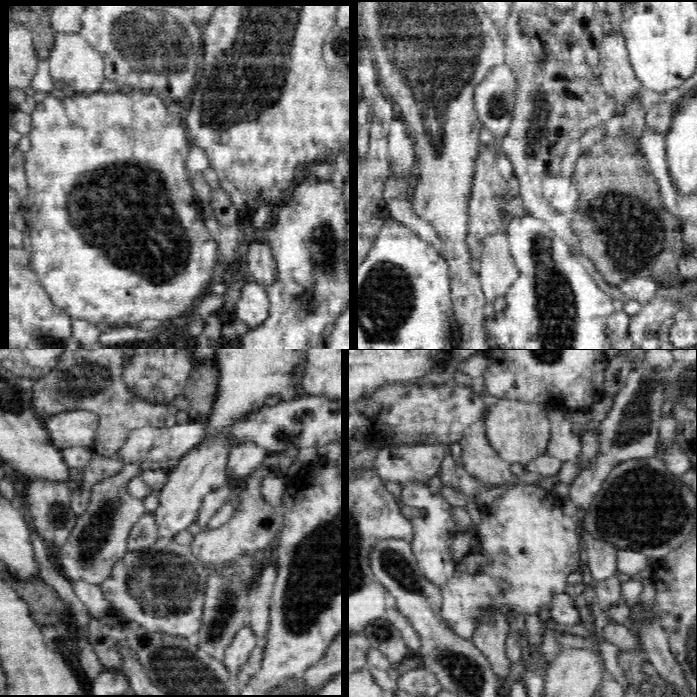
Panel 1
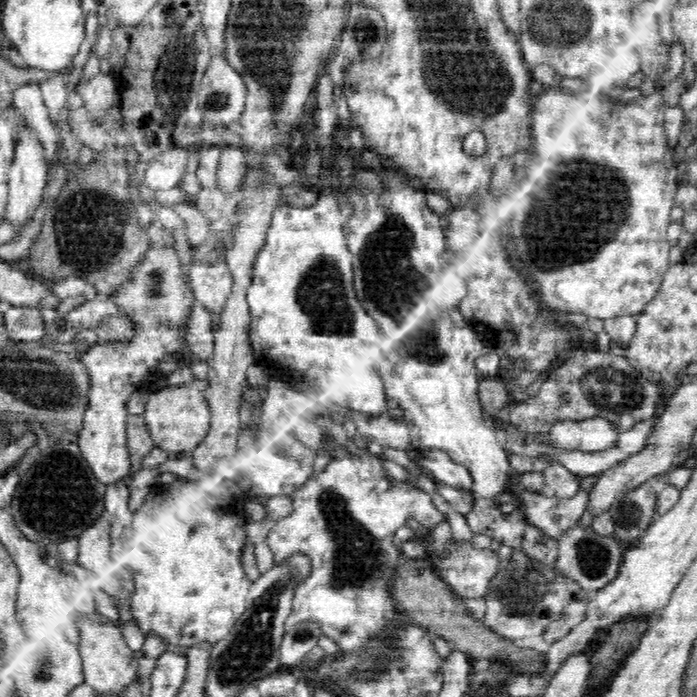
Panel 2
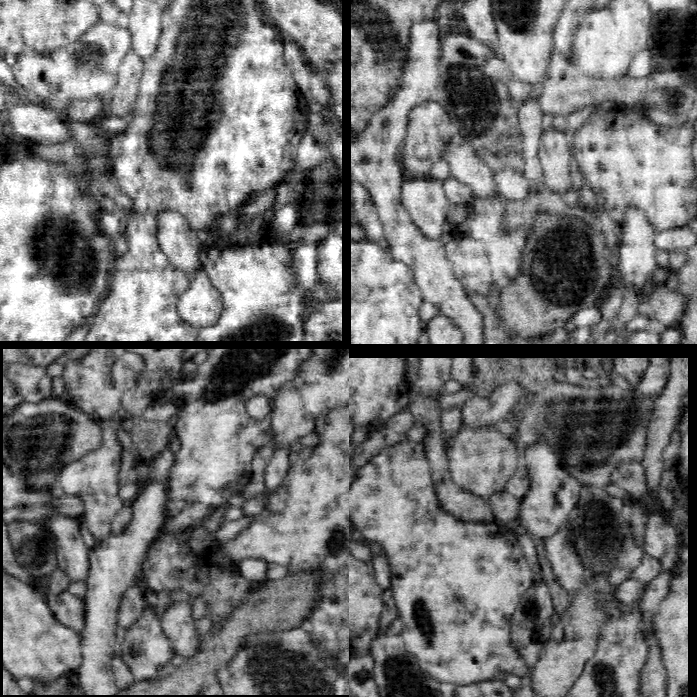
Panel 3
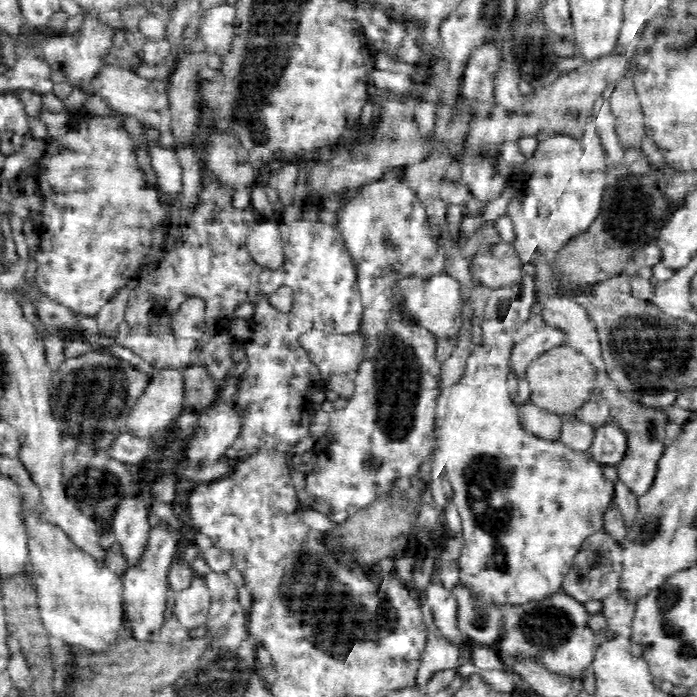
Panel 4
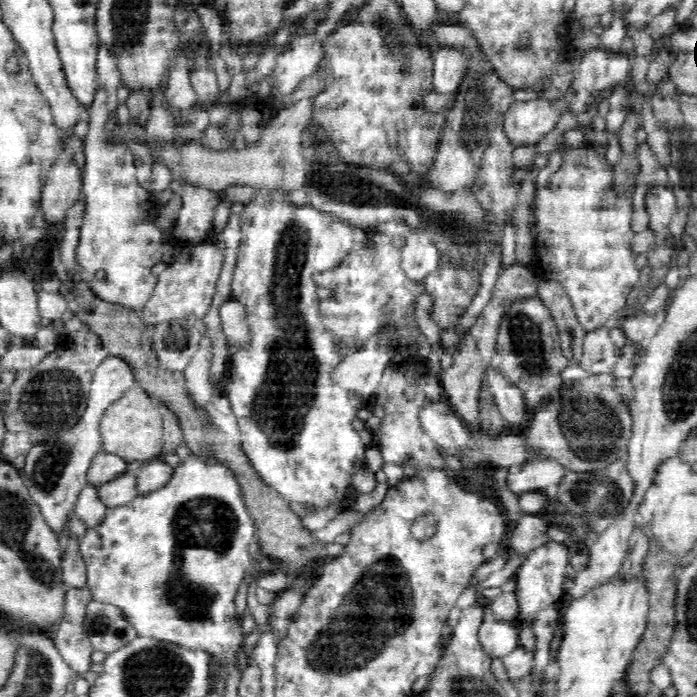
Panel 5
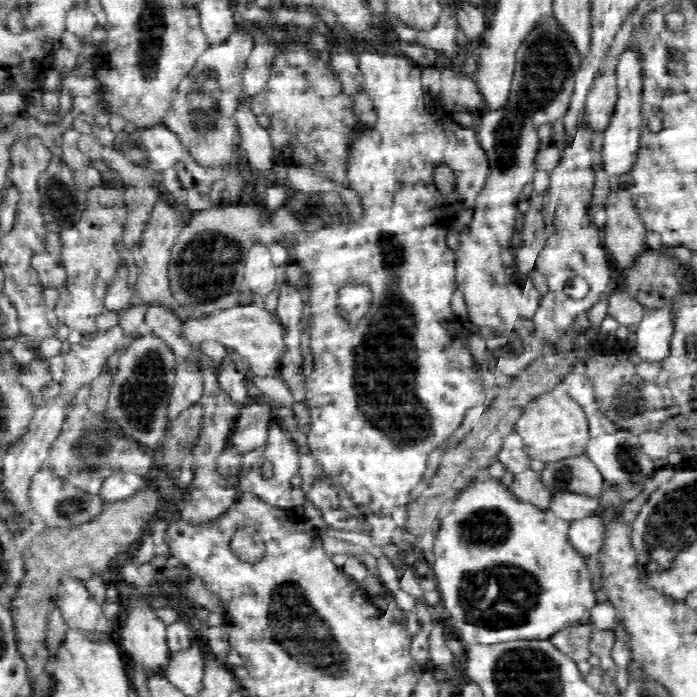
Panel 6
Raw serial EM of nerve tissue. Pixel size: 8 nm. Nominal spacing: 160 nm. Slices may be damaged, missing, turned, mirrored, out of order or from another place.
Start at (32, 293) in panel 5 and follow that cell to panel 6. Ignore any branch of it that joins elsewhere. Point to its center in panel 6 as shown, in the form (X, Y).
(654, 330)

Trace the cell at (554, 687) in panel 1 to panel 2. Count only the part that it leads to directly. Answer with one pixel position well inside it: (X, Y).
(107, 665)

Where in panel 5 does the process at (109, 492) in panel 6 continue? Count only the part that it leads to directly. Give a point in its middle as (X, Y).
(543, 474)

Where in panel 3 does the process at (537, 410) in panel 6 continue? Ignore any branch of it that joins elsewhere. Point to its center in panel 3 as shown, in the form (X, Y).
(483, 460)

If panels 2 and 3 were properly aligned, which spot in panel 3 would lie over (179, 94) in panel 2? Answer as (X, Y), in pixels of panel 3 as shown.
(473, 128)

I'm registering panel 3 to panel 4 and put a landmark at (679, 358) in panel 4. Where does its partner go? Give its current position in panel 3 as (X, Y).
(603, 429)

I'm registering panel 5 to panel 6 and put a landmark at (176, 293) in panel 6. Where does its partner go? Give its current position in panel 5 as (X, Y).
(503, 270)

